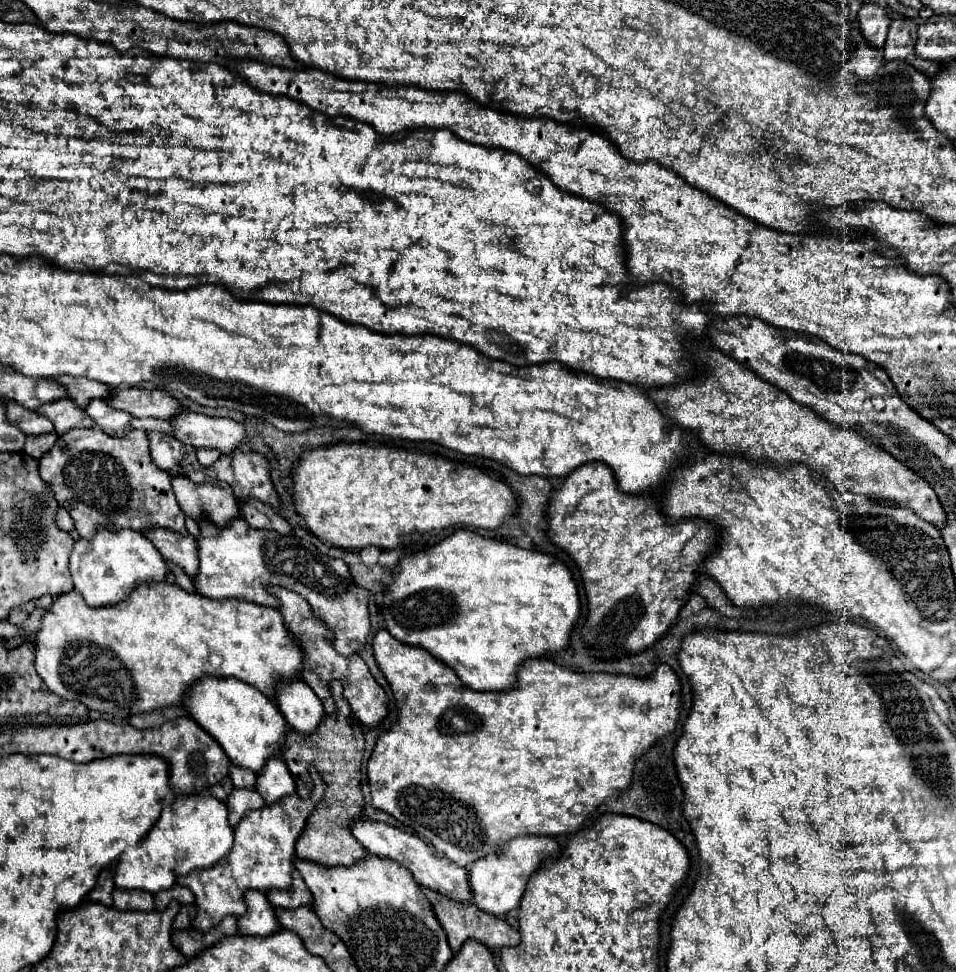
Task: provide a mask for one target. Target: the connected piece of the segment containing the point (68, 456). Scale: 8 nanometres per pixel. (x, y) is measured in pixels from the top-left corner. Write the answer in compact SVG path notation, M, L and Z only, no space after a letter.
M131 426L125 428L123 436L109 436L105 432L99 432L99 428L77 428L61 434L55 446L39 458L39 474L43 482L51 488L59 506L69 510L81 538L91 538L95 534L95 526L105 526L113 532L121 528L141 532L145 528L161 526L171 528L179 534L187 534L185 514L179 508L175 494L171 490L171 476L153 464L147 444L147 434Z

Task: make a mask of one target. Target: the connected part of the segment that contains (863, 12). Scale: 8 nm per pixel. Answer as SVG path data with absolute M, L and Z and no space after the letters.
M865 2L859 10L859 24L861 24L861 32L867 36L867 40L871 44L875 44L875 46L885 44L887 30L891 24L891 18L885 8L881 8L873 2Z

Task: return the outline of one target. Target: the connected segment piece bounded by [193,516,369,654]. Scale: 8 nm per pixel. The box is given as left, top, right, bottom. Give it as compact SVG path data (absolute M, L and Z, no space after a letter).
M209 518L197 520L199 524L199 536L197 536L197 550L199 550L199 572L193 578L193 586L201 596L207 598L245 598L263 606L277 608L277 600L267 594L267 586L281 586L291 592L301 594L309 606L313 616L323 620L329 630L335 636L335 650L339 654L355 654L361 650L361 646L367 640L369 634L369 592L363 592L363 588L357 588L351 580L349 568L343 560L335 560L329 556L323 556L317 552L317 548L311 542L301 542L301 538L295 538L293 534L281 536L279 532L273 530L255 530L251 528L243 518L231 520L227 526L217 526Z

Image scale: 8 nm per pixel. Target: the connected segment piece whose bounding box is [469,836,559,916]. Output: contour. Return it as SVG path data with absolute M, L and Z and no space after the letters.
M517 836L509 840L499 852L487 854L475 864L471 864L469 870L469 888L473 894L473 904L489 914L503 916L509 910L517 908L521 902L521 896L525 892L525 884L529 876L539 868L539 864L545 860L545 856L557 856L559 844L553 838L545 836Z

